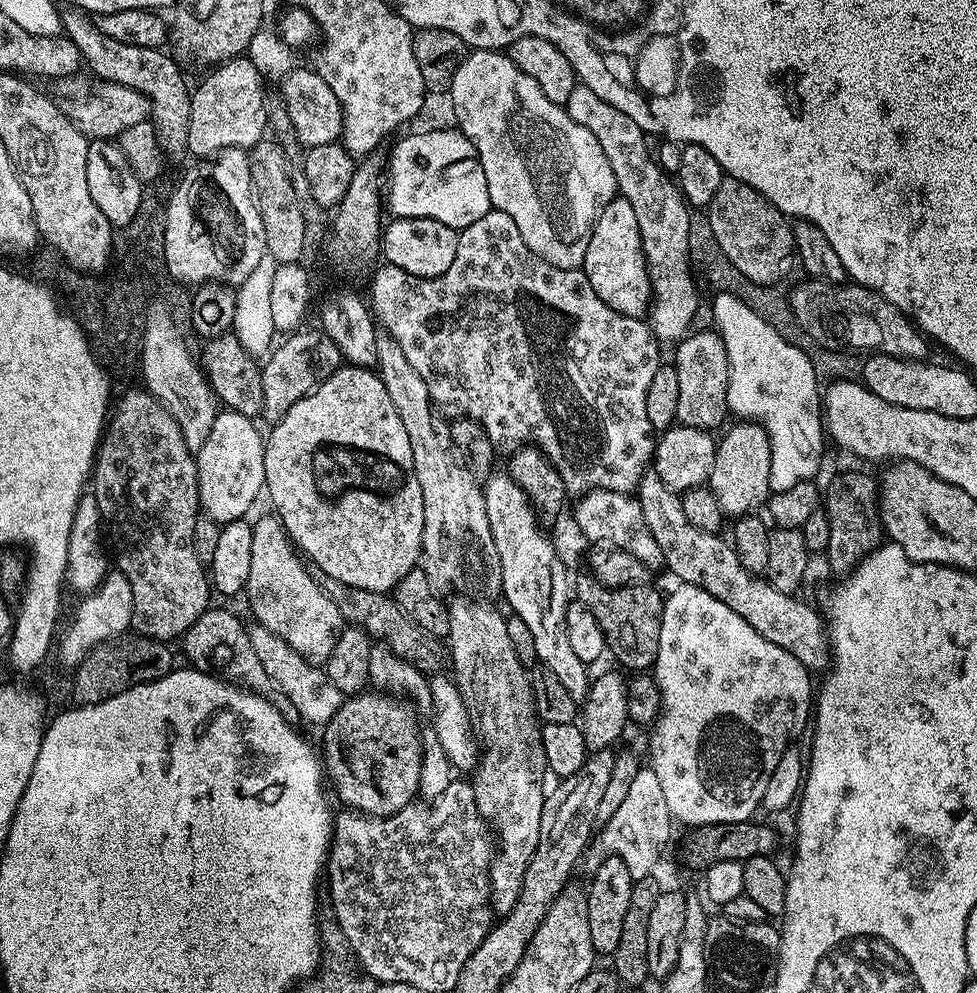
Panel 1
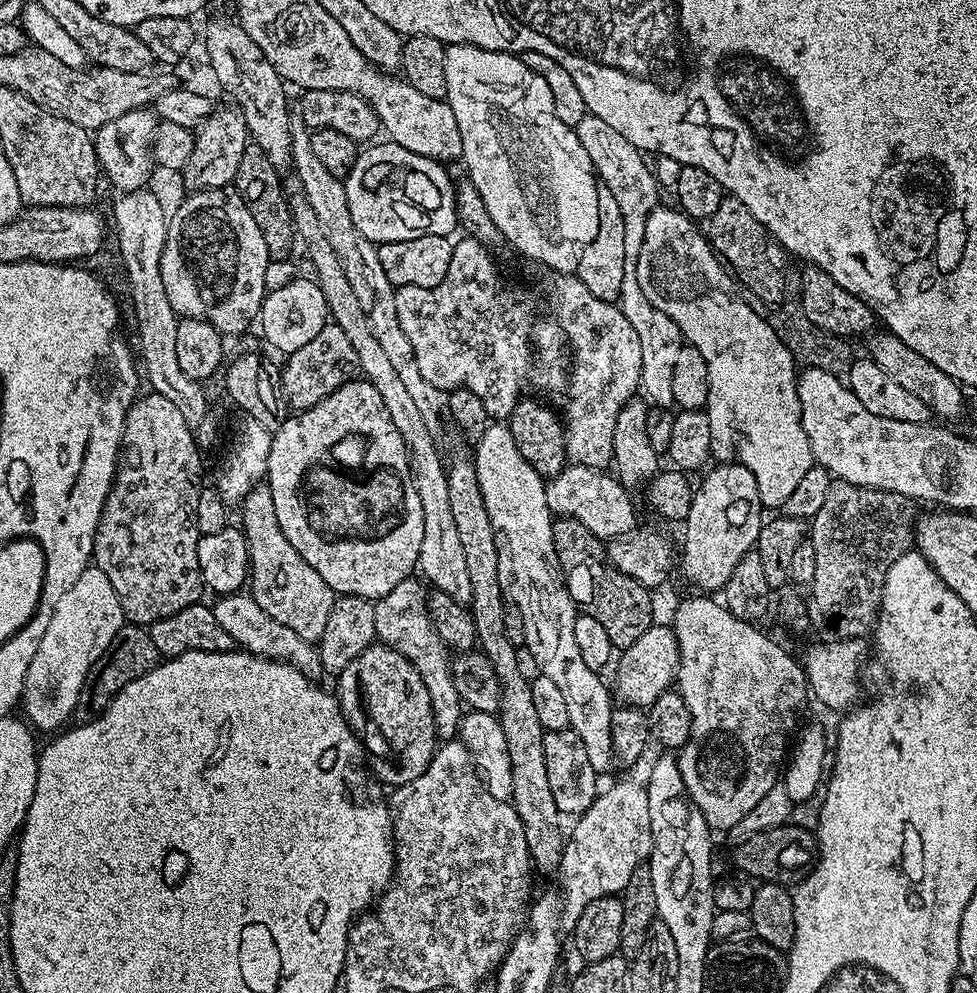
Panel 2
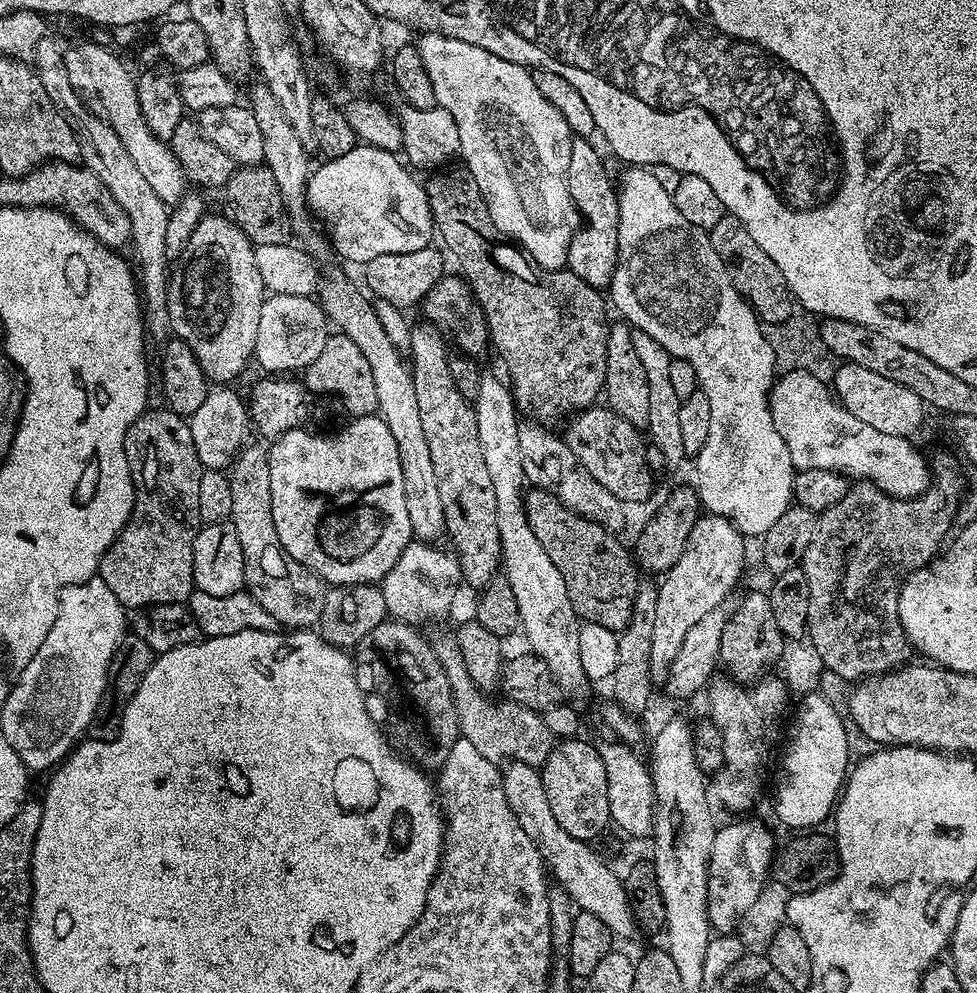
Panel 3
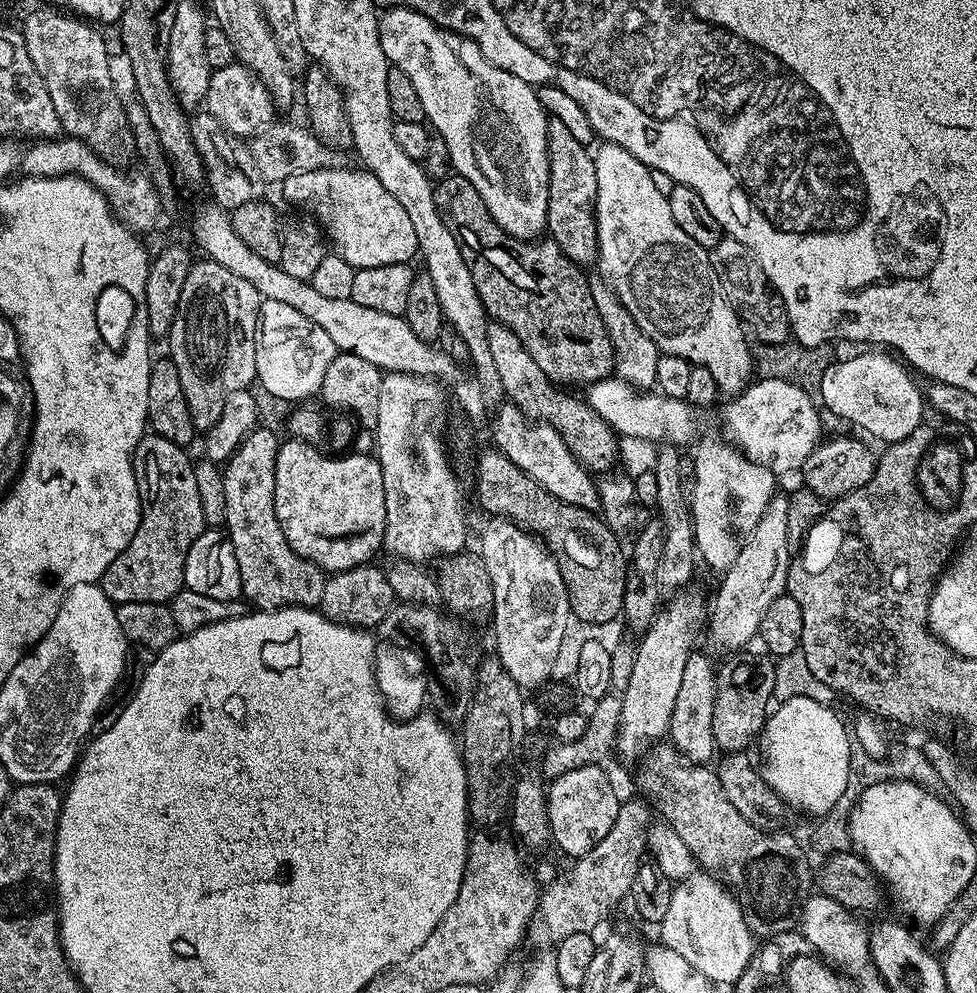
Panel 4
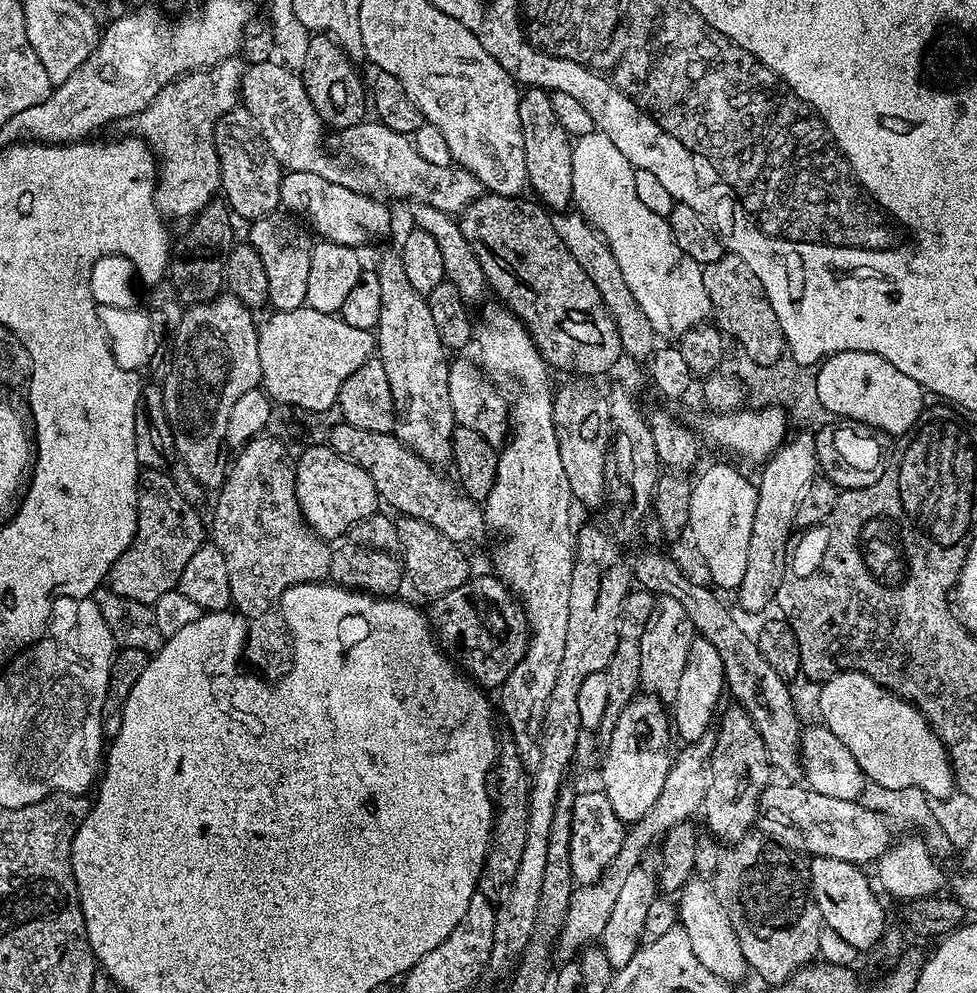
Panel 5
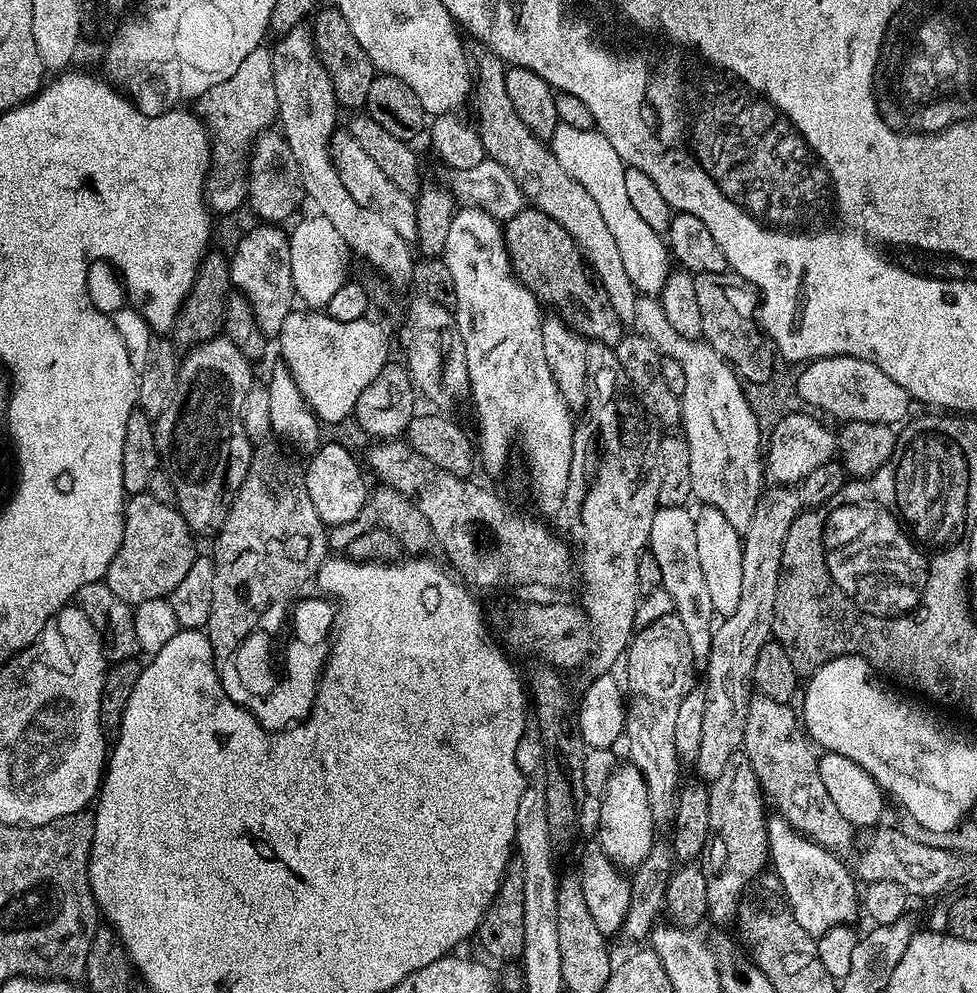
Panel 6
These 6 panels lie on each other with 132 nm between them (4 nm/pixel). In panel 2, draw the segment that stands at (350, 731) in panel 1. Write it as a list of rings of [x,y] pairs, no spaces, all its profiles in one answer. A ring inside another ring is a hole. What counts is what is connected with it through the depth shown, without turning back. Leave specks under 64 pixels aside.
[[[373,642],[346,670],[338,673],[340,680],[334,687],[336,701],[340,703],[340,713],[350,725],[352,731],[364,746],[370,757],[370,772],[387,786],[399,786],[406,782],[414,782],[426,766],[430,766],[432,756],[438,747],[438,737],[434,726],[434,710],[430,706],[430,694],[426,691],[426,682],[422,682],[422,674],[414,670],[414,666],[402,654],[379,642]]]

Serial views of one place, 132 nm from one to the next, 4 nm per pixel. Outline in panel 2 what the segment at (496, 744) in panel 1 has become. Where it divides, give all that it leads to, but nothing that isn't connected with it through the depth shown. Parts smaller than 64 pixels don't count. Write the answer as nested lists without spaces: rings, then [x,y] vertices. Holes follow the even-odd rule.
[[[369,330],[362,332],[364,332],[362,342],[354,342],[354,354],[358,354],[363,379],[370,381],[374,390],[382,394],[382,402],[386,402],[390,419],[394,421],[394,426],[398,426],[398,434],[402,434],[402,442],[408,451],[408,472],[412,475],[418,502],[422,502],[422,550],[418,554],[416,568],[421,572],[419,575],[435,591],[450,594],[450,598],[454,598],[459,604],[467,605],[470,598],[470,577],[466,558],[462,555],[462,542],[458,539],[458,528],[454,526],[454,514],[450,511],[446,466],[442,460],[440,462],[432,438],[433,431],[428,429],[426,422],[422,422],[422,414],[418,414],[418,406],[407,393],[402,378],[398,378],[398,373],[393,370],[386,353],[376,346],[378,342],[370,338],[366,344],[366,336],[370,336]]]

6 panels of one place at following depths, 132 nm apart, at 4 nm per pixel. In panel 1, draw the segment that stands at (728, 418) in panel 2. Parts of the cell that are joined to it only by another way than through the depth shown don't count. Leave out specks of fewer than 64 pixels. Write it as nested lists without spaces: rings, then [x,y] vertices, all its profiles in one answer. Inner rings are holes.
[[[717,292],[712,298],[711,320],[726,346],[728,358],[728,411],[741,421],[758,423],[766,430],[772,451],[771,491],[790,490],[790,486],[798,486],[798,482],[812,480],[820,468],[820,459],[824,456],[824,440],[826,444],[826,429],[822,419],[822,384],[817,379],[815,367],[798,346],[787,341],[764,318],[755,316],[750,306],[732,300],[727,292]]]

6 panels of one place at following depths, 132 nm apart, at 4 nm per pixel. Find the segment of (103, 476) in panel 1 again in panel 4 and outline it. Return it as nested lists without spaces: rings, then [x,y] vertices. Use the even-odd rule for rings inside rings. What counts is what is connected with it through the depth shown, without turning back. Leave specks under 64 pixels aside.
[[[146,434],[138,442],[132,455],[132,469],[136,471],[136,485],[140,491],[140,521],[130,546],[106,566],[106,574],[99,580],[100,589],[112,599],[115,605],[126,602],[154,602],[168,604],[184,587],[184,567],[186,554],[196,538],[206,530],[202,500],[198,494],[198,483],[193,468],[194,460],[187,456],[179,444],[170,442],[155,434]]]

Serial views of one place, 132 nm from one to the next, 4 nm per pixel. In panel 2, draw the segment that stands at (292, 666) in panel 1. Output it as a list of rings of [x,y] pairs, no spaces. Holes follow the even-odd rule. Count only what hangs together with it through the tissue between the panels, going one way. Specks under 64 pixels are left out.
[[[238,591],[221,595],[217,600],[220,601],[211,605],[212,613],[218,620],[218,626],[222,626],[226,634],[230,634],[233,645],[239,646],[245,652],[251,652],[253,656],[264,656],[268,660],[292,664],[310,680],[319,681],[325,675],[319,647],[313,641],[294,634],[290,626],[282,626],[278,618],[270,618],[270,614],[266,614],[266,610],[258,606],[251,594]]]

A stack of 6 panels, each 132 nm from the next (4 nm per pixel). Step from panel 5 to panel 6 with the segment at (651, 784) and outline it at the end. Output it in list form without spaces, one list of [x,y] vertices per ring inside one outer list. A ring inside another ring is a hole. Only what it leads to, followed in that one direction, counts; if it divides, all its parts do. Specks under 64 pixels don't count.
[[[631,762],[621,763],[610,774],[610,782],[603,796],[599,797],[600,804],[600,840],[598,846],[616,863],[621,870],[635,870],[646,858],[657,839],[650,810],[650,798],[646,790],[646,782]]]

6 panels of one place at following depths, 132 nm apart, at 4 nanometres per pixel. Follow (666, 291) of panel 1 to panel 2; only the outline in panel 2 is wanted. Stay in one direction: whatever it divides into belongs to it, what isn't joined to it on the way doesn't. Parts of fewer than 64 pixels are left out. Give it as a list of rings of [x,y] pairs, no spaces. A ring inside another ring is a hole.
[[[591,114],[584,116],[575,130],[578,134],[578,142],[582,142],[582,150],[590,154],[590,162],[599,183],[604,184],[606,190],[610,190],[610,194],[614,194],[618,202],[618,210],[622,210],[622,223],[626,229],[626,258],[629,262],[635,262],[642,250],[646,222],[653,210],[661,203],[662,189],[657,184],[653,165],[646,159],[645,153],[630,142],[626,142],[626,138],[622,138],[622,134],[614,130],[614,126],[602,122],[602,118]],[[629,266],[624,271],[618,307],[626,314],[630,326],[634,326],[634,334],[638,334],[638,343],[642,346],[639,391],[643,399],[653,409],[671,409],[674,405],[674,362],[680,351],[686,347],[683,334],[666,313],[655,308],[646,298],[646,294],[642,294],[642,286],[638,286],[635,267]]]

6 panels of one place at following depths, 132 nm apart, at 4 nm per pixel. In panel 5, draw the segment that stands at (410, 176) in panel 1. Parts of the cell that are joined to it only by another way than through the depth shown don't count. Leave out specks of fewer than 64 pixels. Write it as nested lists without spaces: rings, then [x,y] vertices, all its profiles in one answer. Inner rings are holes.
[[[285,171],[280,177],[280,208],[285,213],[296,218],[308,215],[307,223],[317,237],[355,249],[375,236],[386,235],[392,224],[387,210],[378,201],[371,200],[362,193],[363,191],[335,184],[309,172]]]

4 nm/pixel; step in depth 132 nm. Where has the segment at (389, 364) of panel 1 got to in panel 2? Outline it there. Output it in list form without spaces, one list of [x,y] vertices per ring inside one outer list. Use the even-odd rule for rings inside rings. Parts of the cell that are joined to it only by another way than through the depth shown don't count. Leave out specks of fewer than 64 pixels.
[[[299,114],[293,115],[290,126],[292,165],[297,178],[304,183],[302,195],[310,202],[314,214],[318,214],[318,222],[322,222],[322,230],[326,234],[326,238],[330,238],[330,246],[334,246],[334,254],[338,254],[338,262],[342,262],[342,270],[346,273],[346,279],[350,281],[350,286],[353,288],[358,302],[362,305],[362,310],[366,310],[366,319],[370,322],[370,330],[374,330],[374,334],[382,346],[382,351],[386,353],[393,370],[398,373],[398,378],[402,378],[402,383],[406,386],[410,398],[418,406],[418,414],[422,414],[422,422],[426,422],[428,429],[436,430],[440,424],[440,412],[442,416],[442,409],[446,404],[445,397],[439,388],[430,386],[430,382],[426,382],[426,378],[422,378],[422,370],[418,370],[418,358],[414,358],[414,346],[410,346],[410,338],[406,338],[402,325],[398,323],[398,306],[394,306],[396,289],[392,287],[390,278],[386,278],[386,274],[382,271],[382,262],[378,262],[378,247],[371,244],[366,238],[362,238],[362,234],[358,234],[358,230],[350,218],[350,210],[346,206],[344,181],[341,177],[330,174],[330,170],[326,170],[326,166],[319,161],[317,155],[314,154],[314,146],[310,146],[311,137],[312,132],[304,125],[304,120]]]

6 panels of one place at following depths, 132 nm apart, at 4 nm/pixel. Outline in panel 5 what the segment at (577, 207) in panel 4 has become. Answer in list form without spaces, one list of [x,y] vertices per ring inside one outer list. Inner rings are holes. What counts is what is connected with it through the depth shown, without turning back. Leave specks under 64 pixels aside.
[[[528,86],[523,89],[518,118],[522,122],[522,142],[526,150],[528,183],[535,199],[553,213],[562,213],[572,204],[572,146],[562,122],[554,115],[552,97],[543,88]]]

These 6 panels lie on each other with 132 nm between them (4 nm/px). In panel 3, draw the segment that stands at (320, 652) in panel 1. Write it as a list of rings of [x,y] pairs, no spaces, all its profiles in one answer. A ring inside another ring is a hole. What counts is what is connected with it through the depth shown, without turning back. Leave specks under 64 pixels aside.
[[[249,443],[241,447],[230,465],[230,489],[233,512],[230,523],[242,542],[244,588],[272,615],[284,630],[312,630],[319,625],[326,591],[320,577],[302,566],[278,542],[274,514],[270,506],[270,458],[265,445]]]

